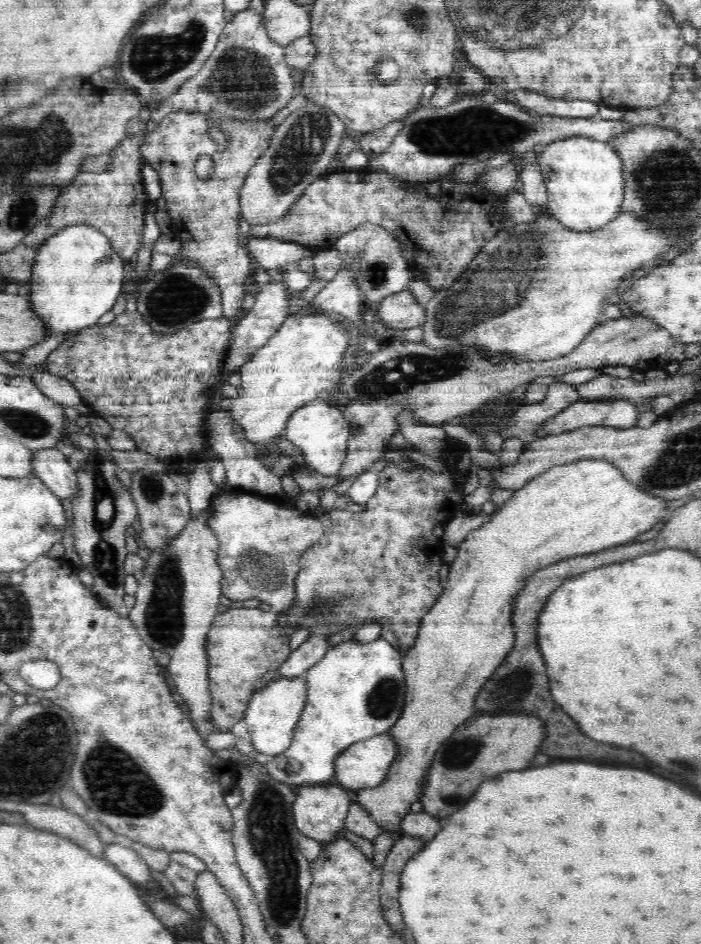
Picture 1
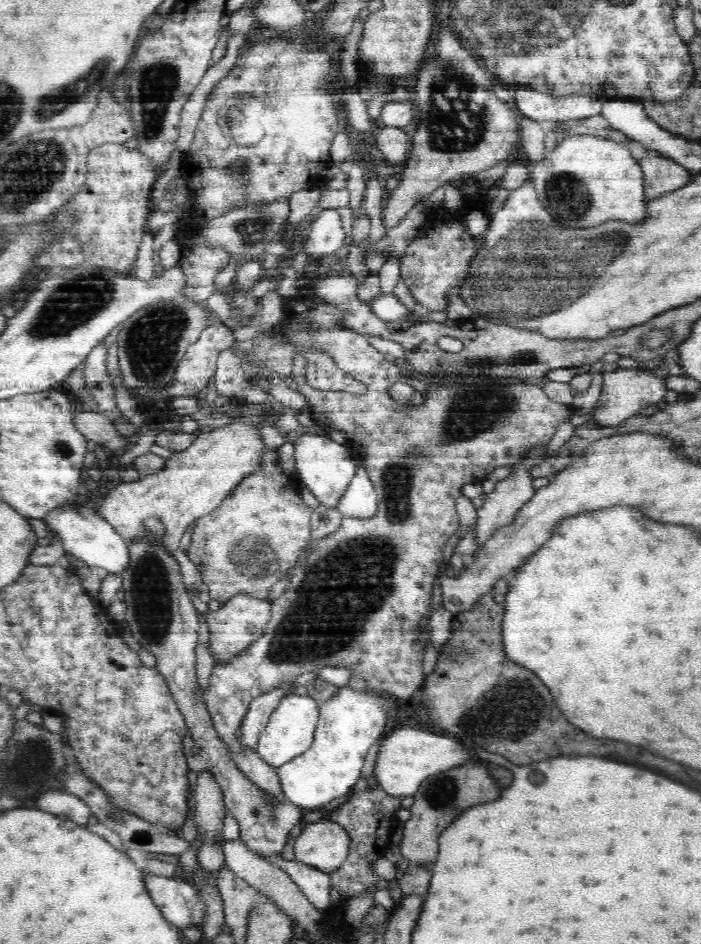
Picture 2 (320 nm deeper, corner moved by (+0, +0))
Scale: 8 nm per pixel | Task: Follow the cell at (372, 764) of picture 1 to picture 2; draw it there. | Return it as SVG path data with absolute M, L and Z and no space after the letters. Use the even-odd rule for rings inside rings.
M402 728L396 732L388 732L384 736L383 745L377 754L374 774L377 782L386 794L395 797L414 796L423 780L435 773L443 772L455 765L470 760L470 752L452 740L450 736L438 736L432 732L416 730L416 728Z

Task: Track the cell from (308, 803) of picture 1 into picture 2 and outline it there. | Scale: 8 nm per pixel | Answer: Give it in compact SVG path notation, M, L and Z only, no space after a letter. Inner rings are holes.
M336 821L308 824L295 838L295 860L322 872L334 872L347 858L349 834Z

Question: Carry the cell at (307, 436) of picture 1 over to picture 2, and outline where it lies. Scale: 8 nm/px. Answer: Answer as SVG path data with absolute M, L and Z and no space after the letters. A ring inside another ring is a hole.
M300 436L296 442L295 464L299 473L298 484L306 487L316 496L318 502L326 508L337 509L338 500L346 493L352 483L358 464L352 464L352 458L348 456L346 448L320 436Z

